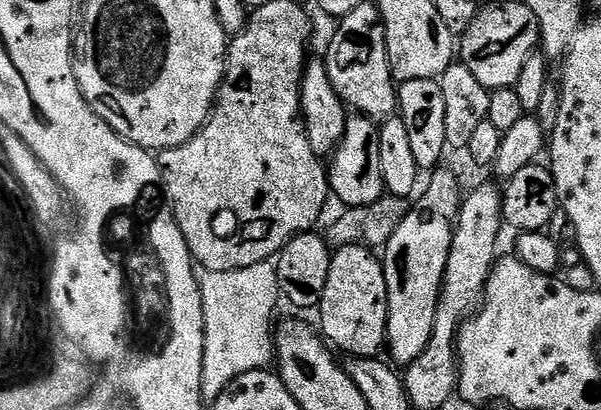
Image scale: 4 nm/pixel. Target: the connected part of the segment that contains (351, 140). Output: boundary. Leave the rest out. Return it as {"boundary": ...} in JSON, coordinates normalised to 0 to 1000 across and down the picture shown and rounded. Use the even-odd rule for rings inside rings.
{"boundary":[[[582,278],[576,285],[572,337],[566,356],[546,390],[549,466],[554,485],[564,488],[576,507],[619,502],[642,468],[639,424],[632,415],[631,305],[614,283]]]}

